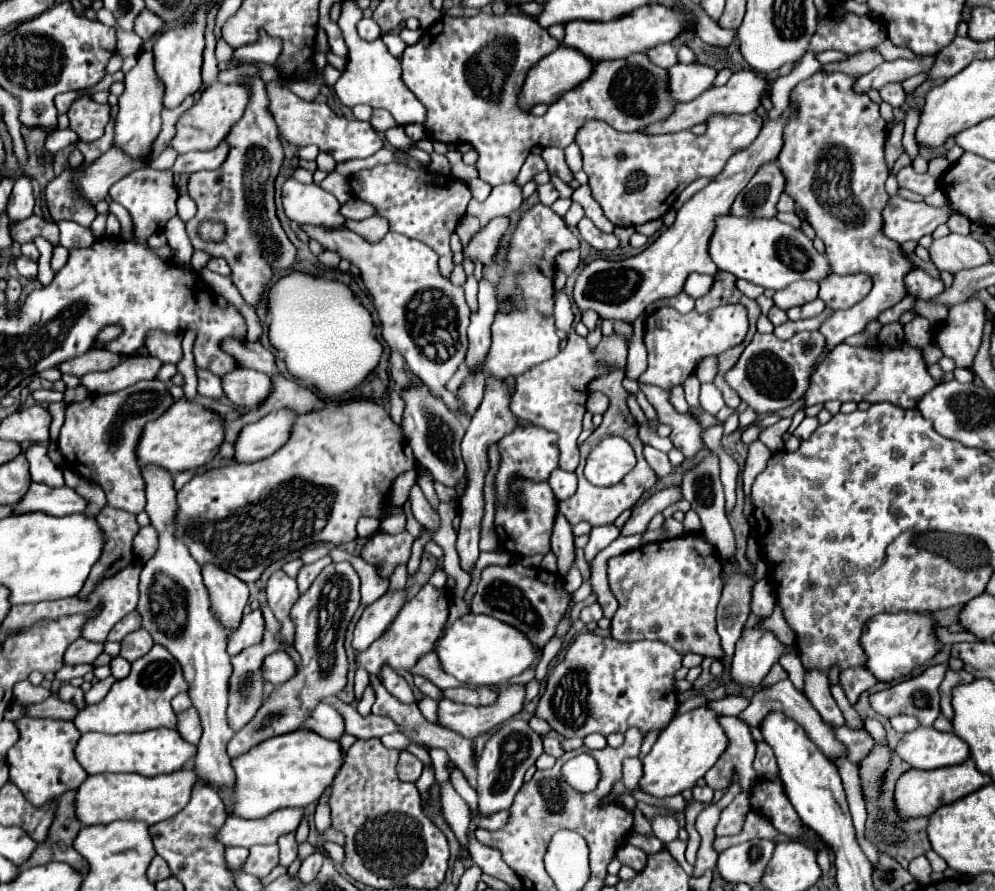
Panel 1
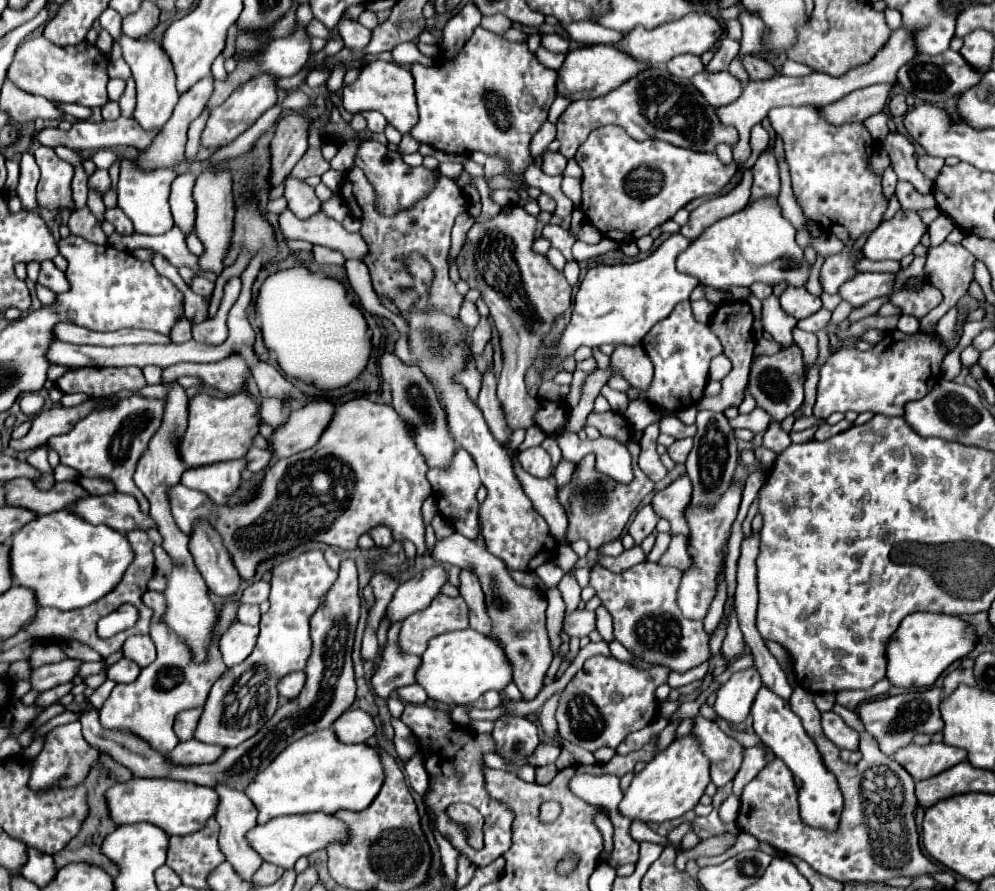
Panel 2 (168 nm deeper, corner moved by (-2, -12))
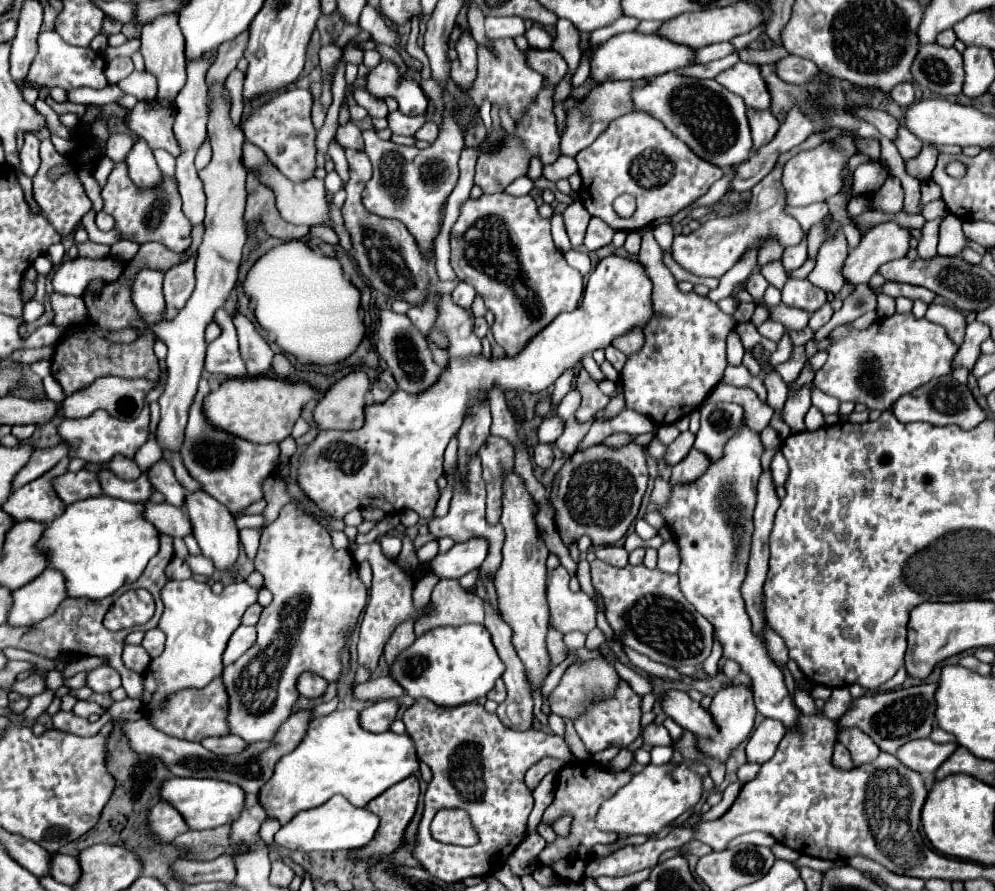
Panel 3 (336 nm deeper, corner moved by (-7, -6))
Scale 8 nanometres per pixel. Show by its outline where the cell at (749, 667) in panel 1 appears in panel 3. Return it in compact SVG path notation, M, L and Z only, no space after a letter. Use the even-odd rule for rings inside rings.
M733 684L733 686L721 688L721 690L715 694L709 712L711 712L711 716L713 716L715 724L719 726L719 738L717 738L717 740L699 738L699 748L701 748L705 754L709 754L709 756L713 756L713 758L717 758L717 760L721 760L721 762L725 762L725 760L729 758L731 750L733 750L735 746L739 746L741 742L745 742L745 740L749 738L751 730L753 730L753 722L755 722L757 710L755 710L755 704L753 704L751 686Z

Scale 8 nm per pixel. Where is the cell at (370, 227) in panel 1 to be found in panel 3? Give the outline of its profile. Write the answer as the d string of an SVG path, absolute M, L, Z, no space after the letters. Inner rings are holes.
M335 171L327 173L324 181L326 190L332 194L337 193L339 190L344 188L344 184L340 176Z

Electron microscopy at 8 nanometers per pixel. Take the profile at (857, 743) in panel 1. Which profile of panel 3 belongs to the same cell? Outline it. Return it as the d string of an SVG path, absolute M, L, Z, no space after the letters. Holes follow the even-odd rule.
M835 744L835 752L833 752L833 764L837 766L837 768L853 768L853 760L851 760L851 756L849 756L849 752L847 752L847 748L843 746L843 744Z

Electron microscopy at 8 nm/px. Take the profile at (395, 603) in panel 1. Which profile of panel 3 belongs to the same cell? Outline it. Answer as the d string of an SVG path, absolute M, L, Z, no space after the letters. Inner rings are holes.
M473 538L463 544L455 544L449 552L437 554L423 568L425 572L435 574L437 578L455 578L459 580L471 570L477 570L487 556L487 542L481 538Z

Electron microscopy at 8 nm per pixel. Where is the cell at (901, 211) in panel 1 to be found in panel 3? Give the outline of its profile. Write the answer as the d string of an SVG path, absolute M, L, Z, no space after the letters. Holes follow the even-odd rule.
M883 222L863 234L859 246L849 252L843 276L849 284L869 282L877 268L889 260L907 256L911 242L911 232L897 222Z

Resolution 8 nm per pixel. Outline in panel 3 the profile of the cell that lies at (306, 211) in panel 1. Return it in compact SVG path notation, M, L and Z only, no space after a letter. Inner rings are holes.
M289 90L279 92L269 104L257 108L243 124L245 138L259 146L267 158L287 176L291 182L303 182L313 178L315 172L315 128L311 124L311 92L309 90Z

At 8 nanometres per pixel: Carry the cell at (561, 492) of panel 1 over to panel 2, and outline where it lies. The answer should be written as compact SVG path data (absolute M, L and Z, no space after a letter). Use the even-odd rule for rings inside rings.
M568 460L560 462L560 464L558 464L558 468L556 468L556 484L558 484L558 486L566 484L566 482L570 480L570 476L572 476L574 468L576 468L576 464L572 464L572 462L568 462Z

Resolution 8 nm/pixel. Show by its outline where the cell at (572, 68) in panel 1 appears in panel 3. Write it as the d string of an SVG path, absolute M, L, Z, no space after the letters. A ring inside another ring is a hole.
M627 32L627 34L617 34L611 40L591 48L589 78L595 84L601 84L605 80L645 80L645 78L653 78L671 70L679 70L691 64L691 60L693 60L693 50L687 46L663 40L657 34Z

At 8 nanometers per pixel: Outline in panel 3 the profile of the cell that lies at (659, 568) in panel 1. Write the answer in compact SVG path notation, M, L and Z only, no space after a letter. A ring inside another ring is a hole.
M601 560L591 562L591 582L607 606L607 622L629 648L667 666L699 666L711 654L713 626L685 600L677 574L649 570L647 566L615 568ZM691 626L691 628L689 628Z

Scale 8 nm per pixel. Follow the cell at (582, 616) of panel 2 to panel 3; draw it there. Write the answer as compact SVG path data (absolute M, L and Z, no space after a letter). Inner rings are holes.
M559 566L551 572L551 580L547 586L547 602L551 612L553 626L567 634L579 630L583 634L595 628L595 614L597 606L585 592L571 592L567 584L569 572Z

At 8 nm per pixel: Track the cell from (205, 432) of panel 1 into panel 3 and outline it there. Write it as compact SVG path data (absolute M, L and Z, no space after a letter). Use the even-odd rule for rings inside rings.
M229 378L217 390L203 400L203 414L213 428L227 434L239 436L253 444L281 442L291 434L299 410L309 402L317 400L317 392L307 384L291 384L275 378Z

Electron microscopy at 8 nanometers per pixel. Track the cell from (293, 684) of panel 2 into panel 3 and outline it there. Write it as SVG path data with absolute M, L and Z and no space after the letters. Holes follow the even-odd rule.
M303 672L297 680L297 690L305 698L319 698L325 692L325 686L327 686L327 680L323 680L321 676L315 676L313 672Z

